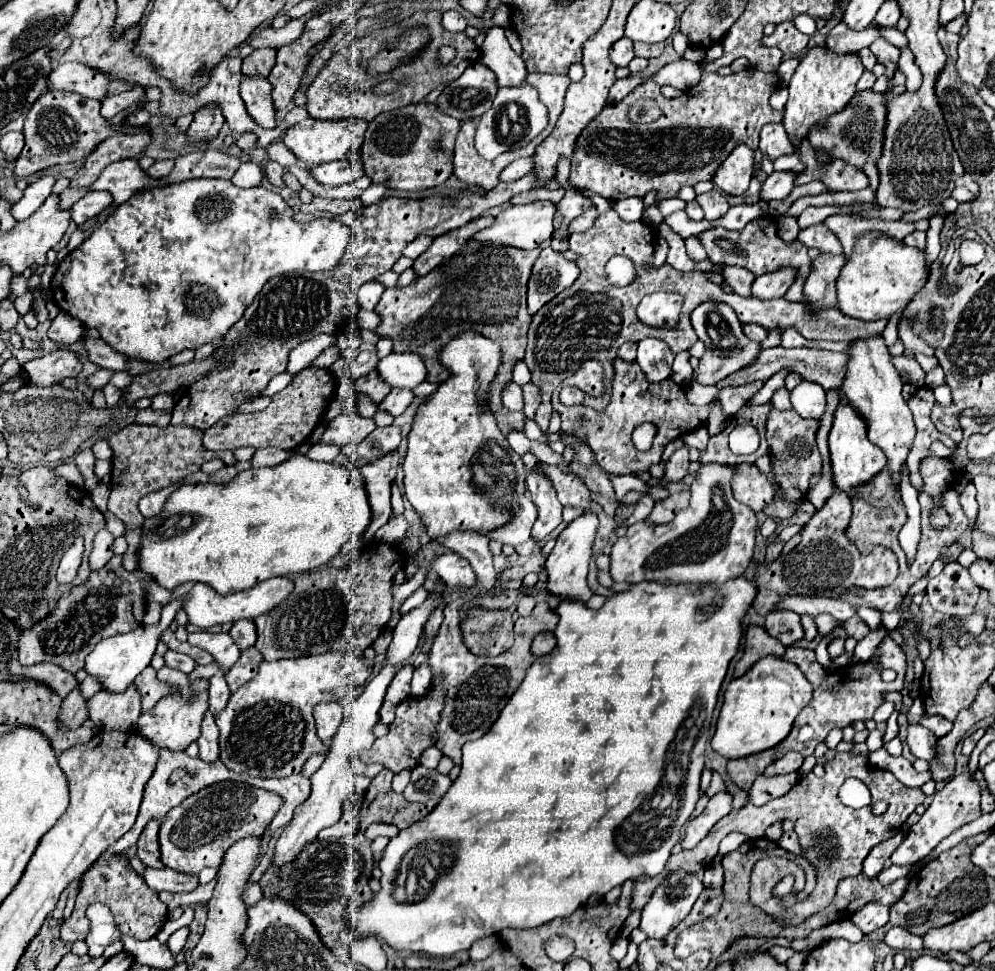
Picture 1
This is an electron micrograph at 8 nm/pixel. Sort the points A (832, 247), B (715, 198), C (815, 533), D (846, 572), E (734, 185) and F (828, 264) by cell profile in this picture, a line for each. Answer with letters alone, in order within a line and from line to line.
A
B
C D
E
F

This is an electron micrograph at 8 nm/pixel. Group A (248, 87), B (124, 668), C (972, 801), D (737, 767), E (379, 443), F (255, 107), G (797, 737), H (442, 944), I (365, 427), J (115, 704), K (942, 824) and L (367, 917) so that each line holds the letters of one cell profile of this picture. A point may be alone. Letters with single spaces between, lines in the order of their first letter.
A F
B
C K
D G
E
H L
I
J

